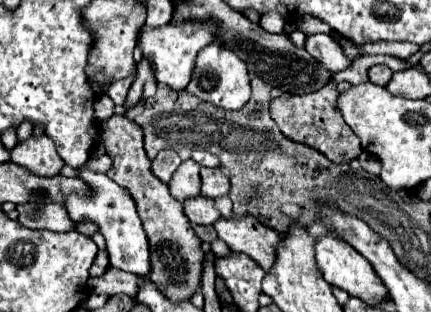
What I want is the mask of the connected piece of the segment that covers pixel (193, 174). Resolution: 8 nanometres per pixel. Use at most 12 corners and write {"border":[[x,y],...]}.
{"border":[[185,160],[169,180],[171,194],[185,202],[201,196],[199,164]]}

